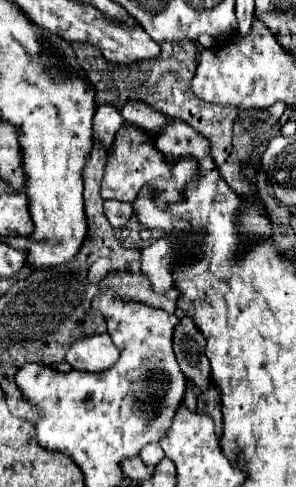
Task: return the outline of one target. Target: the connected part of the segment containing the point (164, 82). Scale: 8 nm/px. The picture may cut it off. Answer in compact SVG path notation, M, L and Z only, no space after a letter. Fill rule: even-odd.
M176 40L176 42L162 42L162 52L154 60L142 60L132 66L118 66L104 60L102 52L92 44L72 44L78 64L86 70L88 80L96 88L96 104L110 104L114 108L122 108L126 100L142 100L152 108L164 112L170 118L178 118L190 124L194 130L202 132L212 142L212 156L218 164L222 178L234 188L238 194L248 196L254 188L244 180L240 160L232 148L232 128L238 118L236 108L222 108L220 104L206 104L194 96L190 82L196 72L196 42L194 40Z

